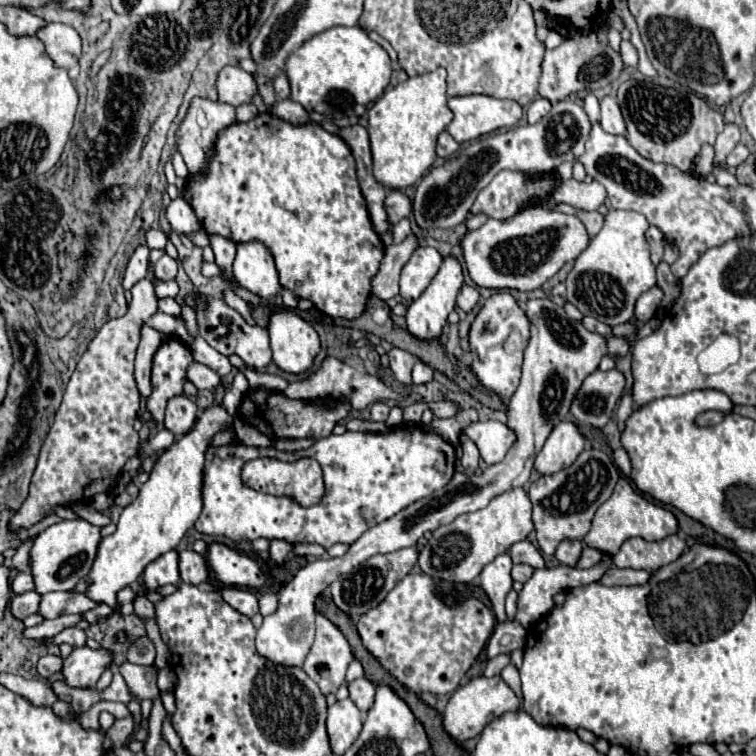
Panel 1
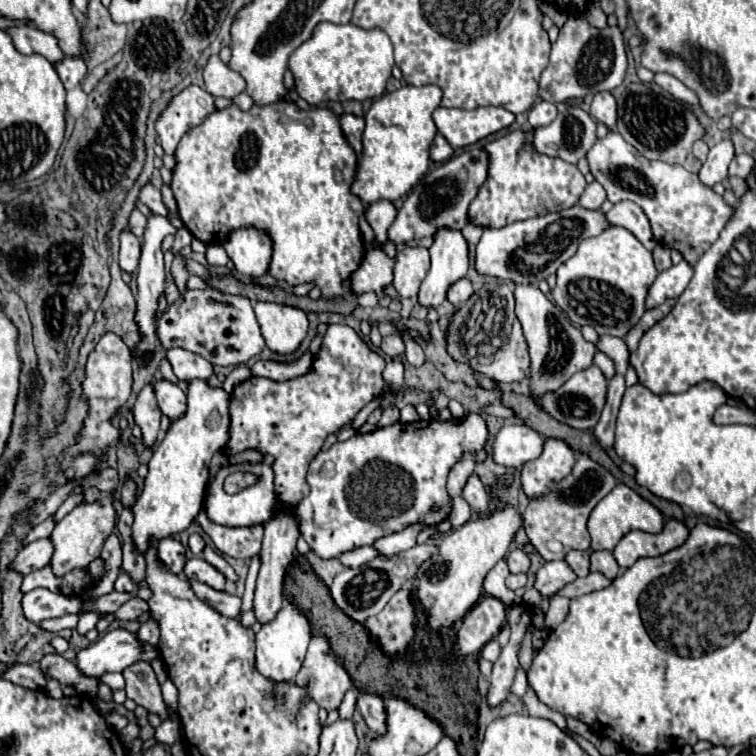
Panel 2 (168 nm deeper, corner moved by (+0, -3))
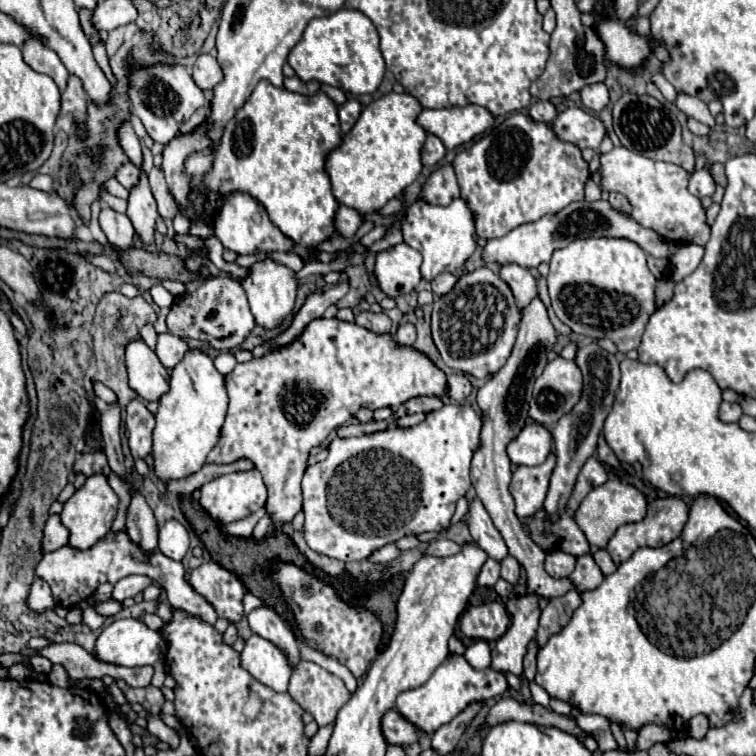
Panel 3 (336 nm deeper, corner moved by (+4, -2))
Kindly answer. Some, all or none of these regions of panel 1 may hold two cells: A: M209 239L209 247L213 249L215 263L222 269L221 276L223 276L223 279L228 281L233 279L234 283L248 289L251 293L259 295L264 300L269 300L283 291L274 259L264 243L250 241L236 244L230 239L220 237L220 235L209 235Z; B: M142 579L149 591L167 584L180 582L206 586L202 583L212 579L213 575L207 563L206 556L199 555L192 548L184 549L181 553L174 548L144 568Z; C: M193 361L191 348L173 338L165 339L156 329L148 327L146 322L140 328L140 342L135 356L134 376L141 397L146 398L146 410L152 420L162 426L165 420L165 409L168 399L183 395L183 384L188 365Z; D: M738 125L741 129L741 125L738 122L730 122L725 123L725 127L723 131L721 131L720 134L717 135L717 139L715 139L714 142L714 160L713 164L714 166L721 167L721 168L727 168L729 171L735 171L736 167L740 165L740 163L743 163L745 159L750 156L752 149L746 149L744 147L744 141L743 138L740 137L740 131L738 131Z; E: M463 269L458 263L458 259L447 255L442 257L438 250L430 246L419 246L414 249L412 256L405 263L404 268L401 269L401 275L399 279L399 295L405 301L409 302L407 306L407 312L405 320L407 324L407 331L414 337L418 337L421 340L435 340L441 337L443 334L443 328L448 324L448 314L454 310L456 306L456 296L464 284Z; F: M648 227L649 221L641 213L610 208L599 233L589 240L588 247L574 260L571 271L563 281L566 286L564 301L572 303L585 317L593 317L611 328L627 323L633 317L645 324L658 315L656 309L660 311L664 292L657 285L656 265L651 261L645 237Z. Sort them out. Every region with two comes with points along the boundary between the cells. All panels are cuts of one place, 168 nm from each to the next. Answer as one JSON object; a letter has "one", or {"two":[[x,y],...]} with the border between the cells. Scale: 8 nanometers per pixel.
{"A":{"two":[[237,244],[231,265],[233,278]]},"B":{"two":[[179,553],[178,573],[181,581]]},"C":{"two":[[165,340],[159,345],[152,357],[150,369],[151,390],[146,398]]},"D":{"two":[[742,141],[725,158],[727,167]]},"E":{"two":[[443,258],[428,284],[409,303]]},"F":{"two":[[656,284],[648,288],[635,301],[634,316]]}}

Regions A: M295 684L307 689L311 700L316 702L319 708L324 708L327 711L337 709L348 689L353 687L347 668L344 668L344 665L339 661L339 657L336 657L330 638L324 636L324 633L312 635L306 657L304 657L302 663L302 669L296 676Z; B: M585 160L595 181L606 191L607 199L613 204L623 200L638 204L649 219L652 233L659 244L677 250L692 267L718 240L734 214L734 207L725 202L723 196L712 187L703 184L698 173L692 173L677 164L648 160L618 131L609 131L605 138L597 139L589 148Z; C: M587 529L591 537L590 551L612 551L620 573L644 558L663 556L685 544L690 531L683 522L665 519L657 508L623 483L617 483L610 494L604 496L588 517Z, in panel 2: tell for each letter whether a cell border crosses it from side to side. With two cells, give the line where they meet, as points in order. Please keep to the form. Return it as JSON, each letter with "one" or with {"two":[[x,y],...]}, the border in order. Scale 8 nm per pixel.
{"A":"one","B":"one","C":{"two":[[667,519],[657,533],[639,529],[629,531],[612,551]]}}

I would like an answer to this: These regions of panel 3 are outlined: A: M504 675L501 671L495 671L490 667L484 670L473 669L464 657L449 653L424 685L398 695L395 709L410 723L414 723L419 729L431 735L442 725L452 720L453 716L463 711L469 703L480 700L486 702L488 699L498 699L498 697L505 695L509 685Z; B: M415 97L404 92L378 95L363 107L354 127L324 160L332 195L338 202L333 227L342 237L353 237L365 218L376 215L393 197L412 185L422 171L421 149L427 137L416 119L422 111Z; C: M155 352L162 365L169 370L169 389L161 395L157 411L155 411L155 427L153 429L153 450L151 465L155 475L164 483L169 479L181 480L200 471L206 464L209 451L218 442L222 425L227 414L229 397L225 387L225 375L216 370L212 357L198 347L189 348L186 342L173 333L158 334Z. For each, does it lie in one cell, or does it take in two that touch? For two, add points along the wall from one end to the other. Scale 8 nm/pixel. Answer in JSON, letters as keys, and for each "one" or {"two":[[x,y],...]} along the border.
{"A":"one","B":{"two":[[339,205],[349,206],[365,217]]},"C":{"two":[[188,347],[178,362],[169,370]]}}

